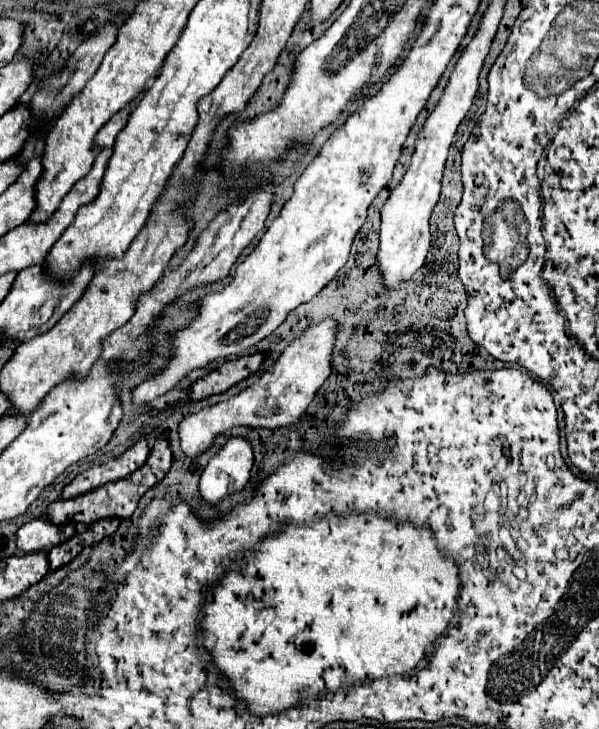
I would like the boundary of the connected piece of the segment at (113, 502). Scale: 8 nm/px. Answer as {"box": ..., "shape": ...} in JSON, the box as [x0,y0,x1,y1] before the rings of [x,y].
{"box":[48,433,172,525],"shape":[[[162,433],[162,435],[156,439],[156,443],[154,443],[154,447],[152,447],[152,451],[150,451],[146,463],[144,463],[138,471],[134,471],[134,473],[128,475],[126,479],[118,479],[118,481],[114,481],[114,483],[106,483],[106,485],[102,485],[102,487],[98,487],[98,489],[94,489],[94,491],[88,491],[88,493],[84,493],[84,495],[78,495],[78,497],[74,497],[74,499],[58,499],[58,501],[54,501],[54,503],[48,507],[48,517],[50,517],[50,521],[54,521],[56,525],[64,525],[64,523],[68,523],[68,521],[92,525],[94,521],[98,521],[98,519],[108,519],[108,517],[128,519],[128,517],[134,513],[134,509],[136,509],[140,497],[142,497],[150,487],[154,487],[158,481],[162,481],[162,477],[168,473],[170,465],[172,465],[172,451],[170,451],[170,445],[168,445],[168,437]]]}

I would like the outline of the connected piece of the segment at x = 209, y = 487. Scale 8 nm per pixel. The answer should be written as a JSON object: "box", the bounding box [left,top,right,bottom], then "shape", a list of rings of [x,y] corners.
{"box":[200,437,252,503],"shape":[[[230,437],[208,461],[200,477],[200,493],[208,503],[232,495],[250,481],[252,445],[246,437]]]}

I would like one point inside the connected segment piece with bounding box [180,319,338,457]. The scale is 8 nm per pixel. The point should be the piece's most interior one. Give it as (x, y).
(281, 395)

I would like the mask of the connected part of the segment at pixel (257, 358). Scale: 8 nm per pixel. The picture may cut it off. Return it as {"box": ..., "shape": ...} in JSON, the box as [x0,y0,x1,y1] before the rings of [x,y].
{"box":[188,353,264,401],"shape":[[[254,353],[254,355],[248,355],[248,357],[240,357],[236,361],[226,361],[226,363],[218,365],[214,371],[200,377],[188,389],[188,397],[192,401],[198,401],[198,399],[214,395],[214,393],[224,393],[226,389],[230,389],[238,381],[252,375],[260,367],[262,359],[264,359],[264,353]]]}

